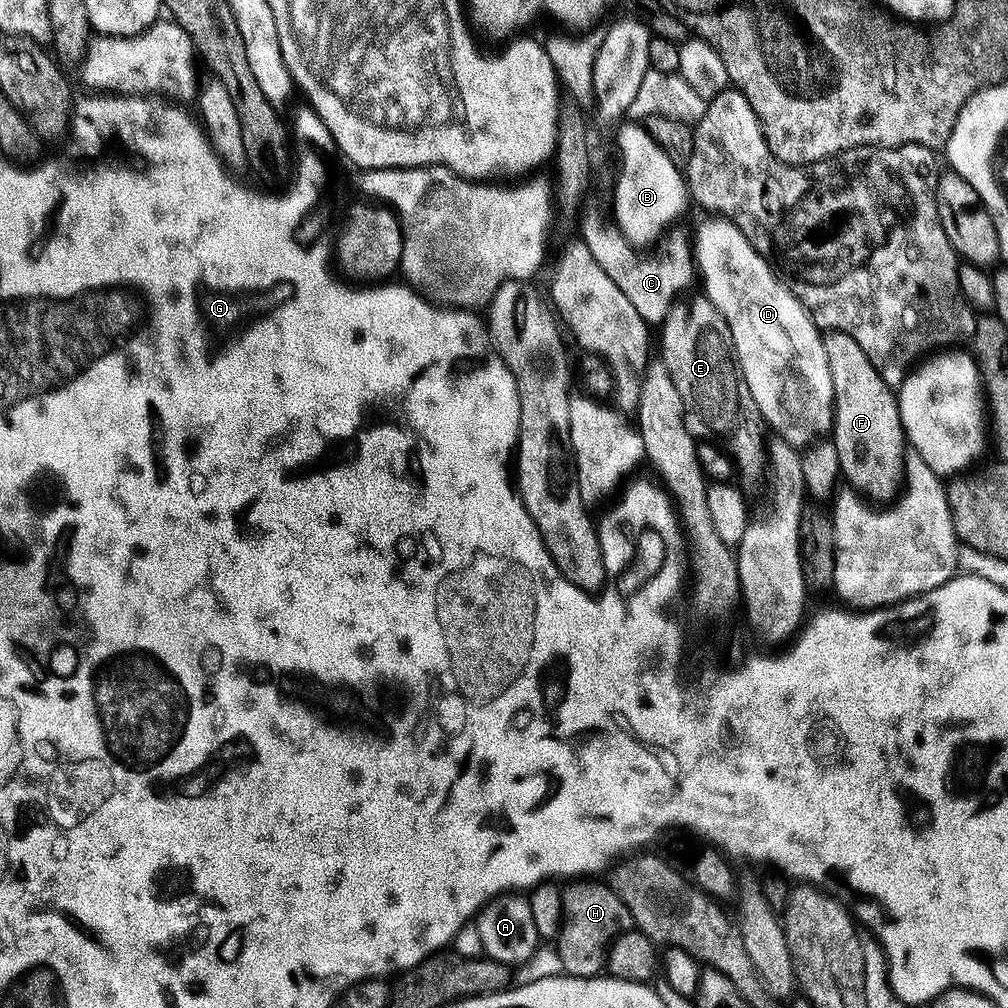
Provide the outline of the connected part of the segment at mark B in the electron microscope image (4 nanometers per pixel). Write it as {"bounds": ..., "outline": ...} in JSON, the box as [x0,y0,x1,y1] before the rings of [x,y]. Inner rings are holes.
{"bounds":[612,123,690,246],"outline":[[[643,123],[624,124],[616,132],[616,152],[620,155],[620,165],[616,168],[616,185],[612,188],[612,212],[614,223],[626,239],[637,246],[650,246],[654,240],[661,239],[660,231],[667,224],[672,224],[684,212],[684,207],[690,204],[688,186],[685,173],[681,165],[670,162],[662,146],[650,138],[650,134],[644,128]]]}

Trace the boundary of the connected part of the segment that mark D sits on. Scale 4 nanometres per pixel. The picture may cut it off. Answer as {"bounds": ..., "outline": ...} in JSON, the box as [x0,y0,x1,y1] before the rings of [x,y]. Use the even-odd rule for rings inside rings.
{"bounds":[694,214,834,446],"outline":[[[715,214],[703,218],[705,220],[696,228],[694,251],[698,280],[704,283],[703,295],[716,307],[718,314],[726,318],[726,326],[730,326],[737,365],[767,427],[771,431],[773,428],[776,431],[773,433],[787,444],[807,446],[832,427],[834,382],[830,362],[826,362],[821,329],[816,327],[806,304],[804,308],[803,302],[783,284],[785,281],[777,275],[772,265],[760,257],[754,246],[750,246],[738,226]]]}

